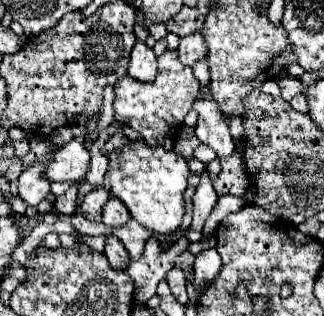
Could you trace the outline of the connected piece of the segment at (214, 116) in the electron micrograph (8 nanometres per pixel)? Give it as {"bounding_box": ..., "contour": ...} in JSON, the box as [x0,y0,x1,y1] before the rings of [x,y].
{"bounding_box":[193,86,235,156],"contour":[[[205,86],[199,96],[193,102],[193,110],[197,112],[197,128],[195,128],[195,136],[211,146],[215,150],[215,154],[221,156],[229,156],[235,150],[235,142],[229,134],[229,126],[225,124],[225,116],[219,110],[219,104],[213,100],[211,96],[211,88]]]}

